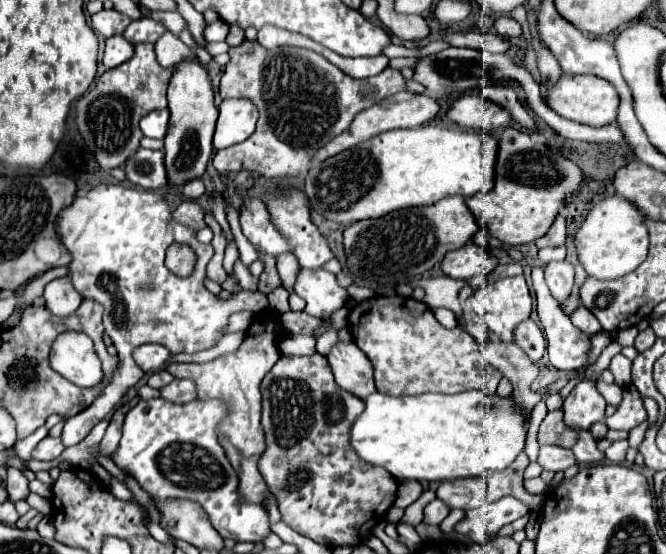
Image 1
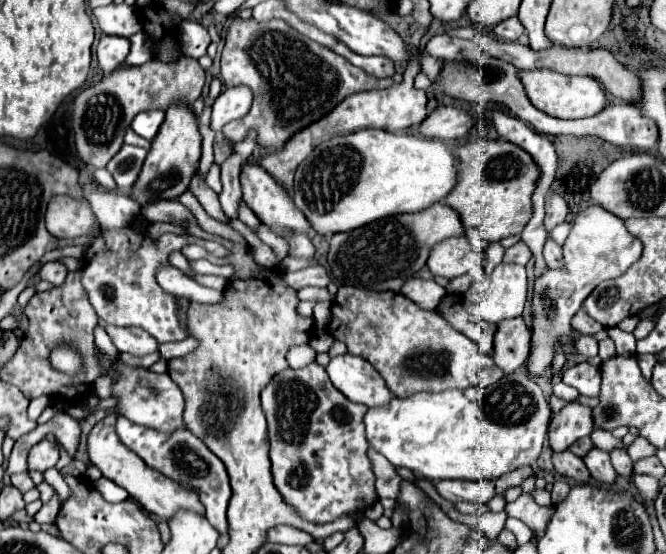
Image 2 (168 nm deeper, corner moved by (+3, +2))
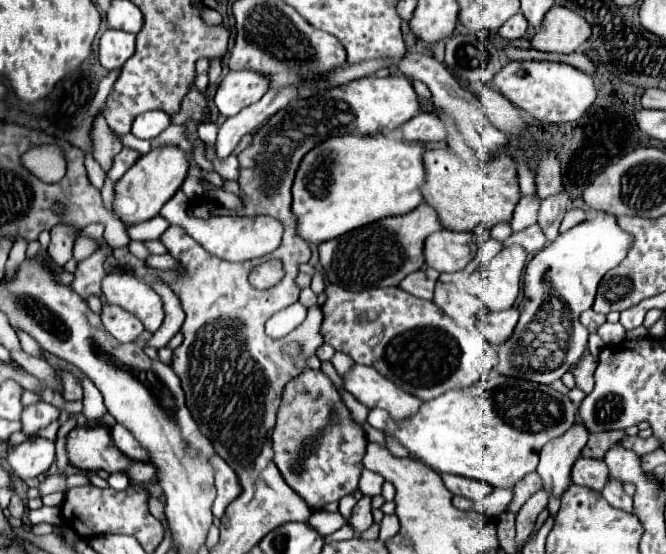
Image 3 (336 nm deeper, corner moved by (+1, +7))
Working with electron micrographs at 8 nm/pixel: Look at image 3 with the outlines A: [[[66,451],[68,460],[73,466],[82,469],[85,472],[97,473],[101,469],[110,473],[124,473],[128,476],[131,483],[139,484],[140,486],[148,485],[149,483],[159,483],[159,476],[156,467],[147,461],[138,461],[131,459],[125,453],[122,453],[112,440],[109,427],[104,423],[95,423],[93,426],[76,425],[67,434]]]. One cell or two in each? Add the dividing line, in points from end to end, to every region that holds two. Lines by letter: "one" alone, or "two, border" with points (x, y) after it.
A: one

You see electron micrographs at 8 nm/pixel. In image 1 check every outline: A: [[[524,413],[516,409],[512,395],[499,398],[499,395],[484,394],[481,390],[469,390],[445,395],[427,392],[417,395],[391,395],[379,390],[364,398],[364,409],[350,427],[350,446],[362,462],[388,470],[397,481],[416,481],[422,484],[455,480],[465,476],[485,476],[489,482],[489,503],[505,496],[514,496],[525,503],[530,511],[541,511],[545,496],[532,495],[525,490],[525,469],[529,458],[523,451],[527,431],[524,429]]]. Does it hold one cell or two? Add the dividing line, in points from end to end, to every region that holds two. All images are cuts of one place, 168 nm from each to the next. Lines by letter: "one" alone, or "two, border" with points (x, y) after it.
A: two, border (522, 450), (503, 470), (490, 471)

